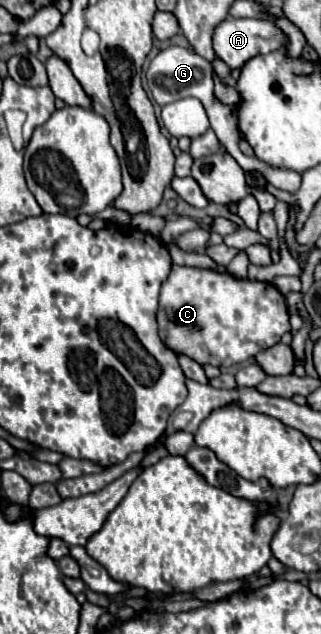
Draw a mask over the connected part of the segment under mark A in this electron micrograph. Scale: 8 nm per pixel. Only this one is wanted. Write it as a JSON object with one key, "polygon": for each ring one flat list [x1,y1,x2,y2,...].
{"polygon":[[228,17,222,21,214,31,214,51,216,57,222,57,226,65,232,69,240,69,246,61,250,61,256,55,266,55,272,51,278,51,282,47,288,47,288,35,270,19,234,19]]}

